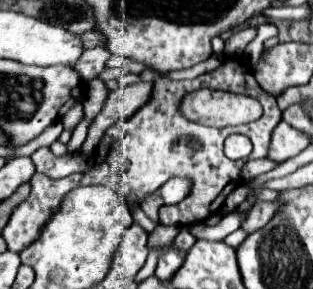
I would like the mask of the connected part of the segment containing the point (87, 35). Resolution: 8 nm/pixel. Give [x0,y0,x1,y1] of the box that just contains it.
[80,30,104,48]

